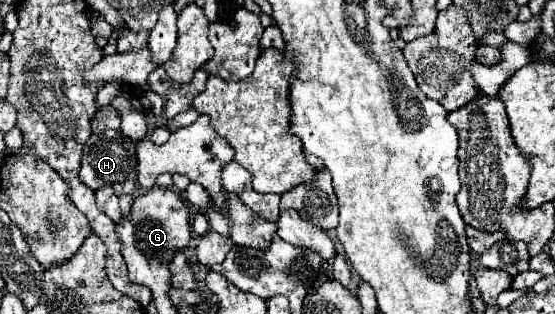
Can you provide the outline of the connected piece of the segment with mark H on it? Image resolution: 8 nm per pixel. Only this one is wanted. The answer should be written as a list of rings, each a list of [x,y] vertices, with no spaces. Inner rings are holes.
[[[105,130],[105,132],[99,132],[99,134],[91,134],[89,140],[83,146],[83,158],[81,158],[81,170],[79,170],[81,182],[87,184],[91,190],[97,190],[101,186],[113,186],[117,196],[135,194],[137,192],[135,146],[137,146],[137,142],[133,142],[121,130]]]

